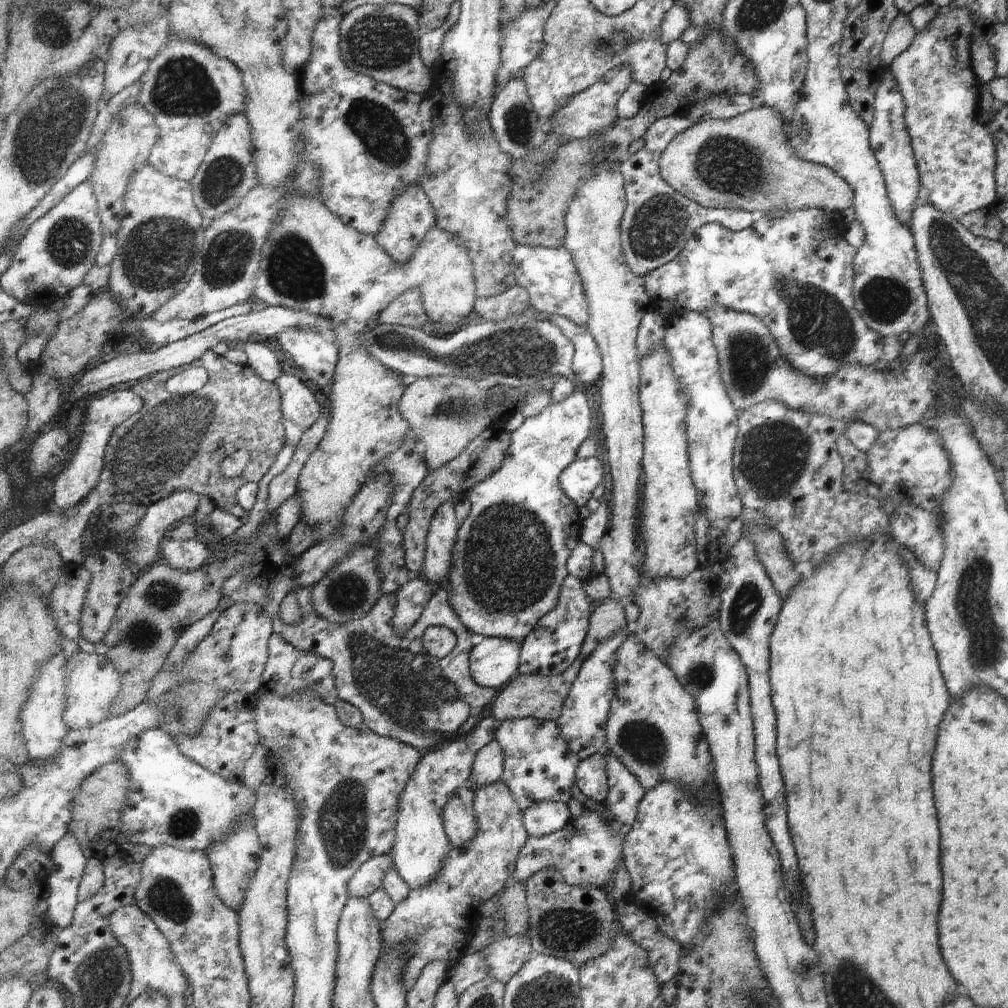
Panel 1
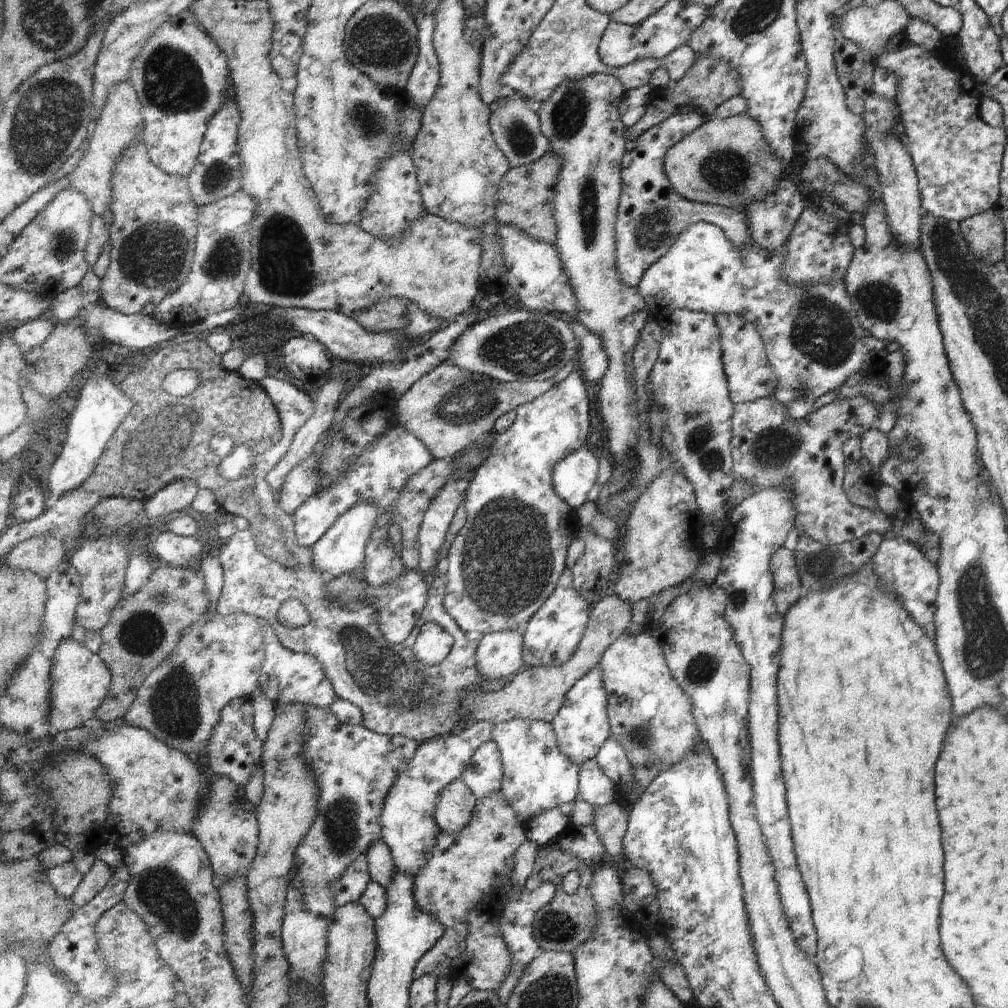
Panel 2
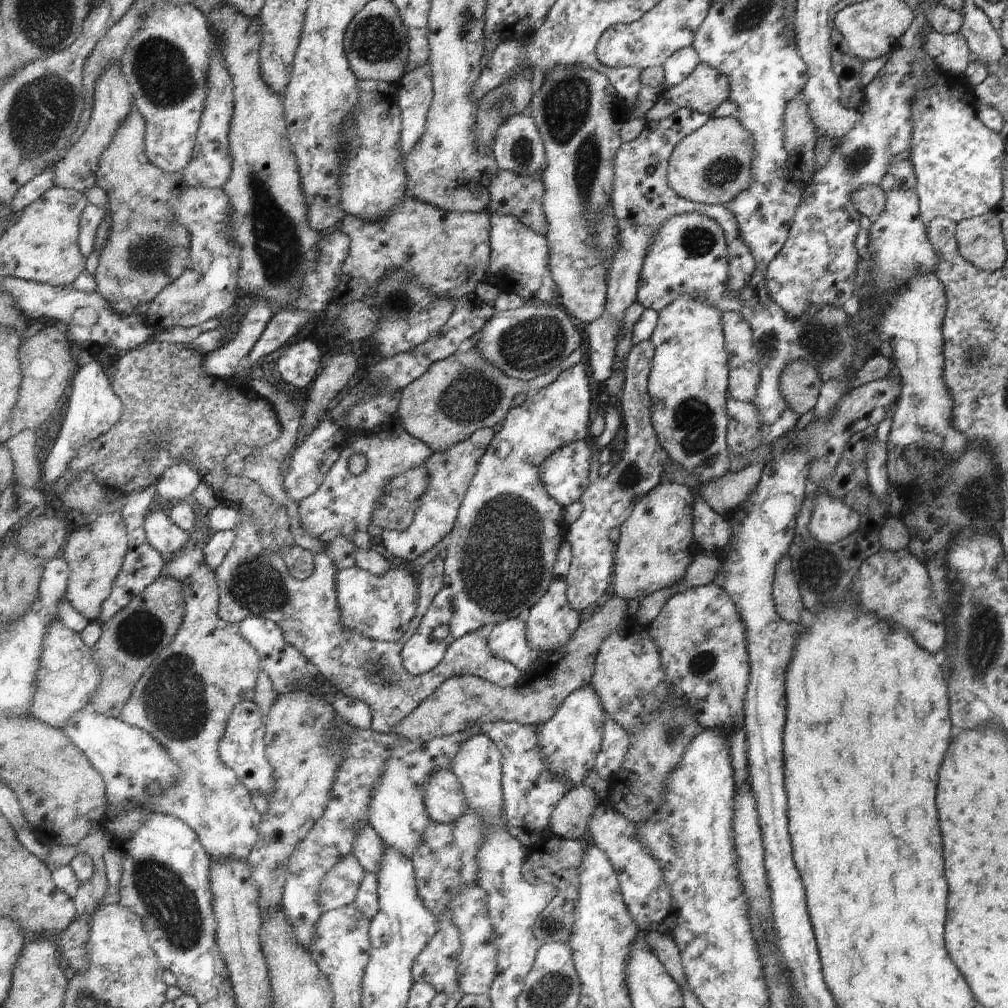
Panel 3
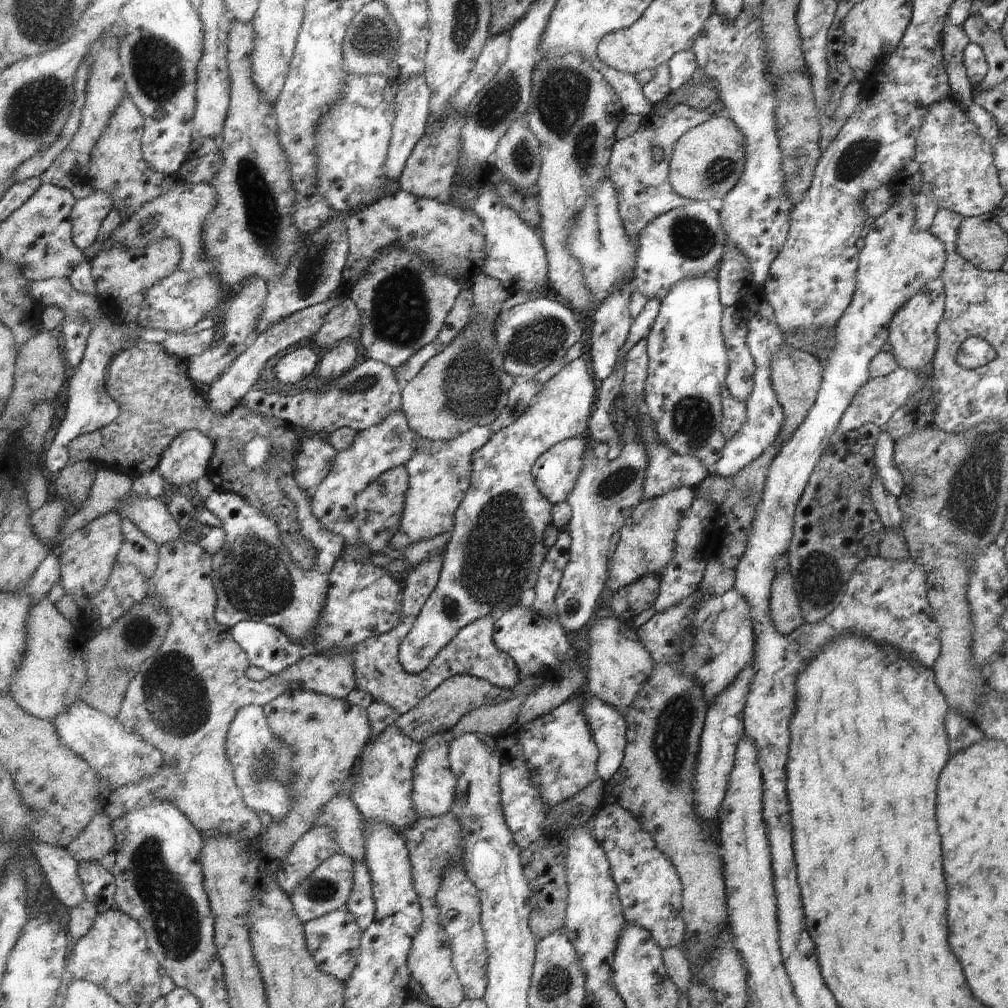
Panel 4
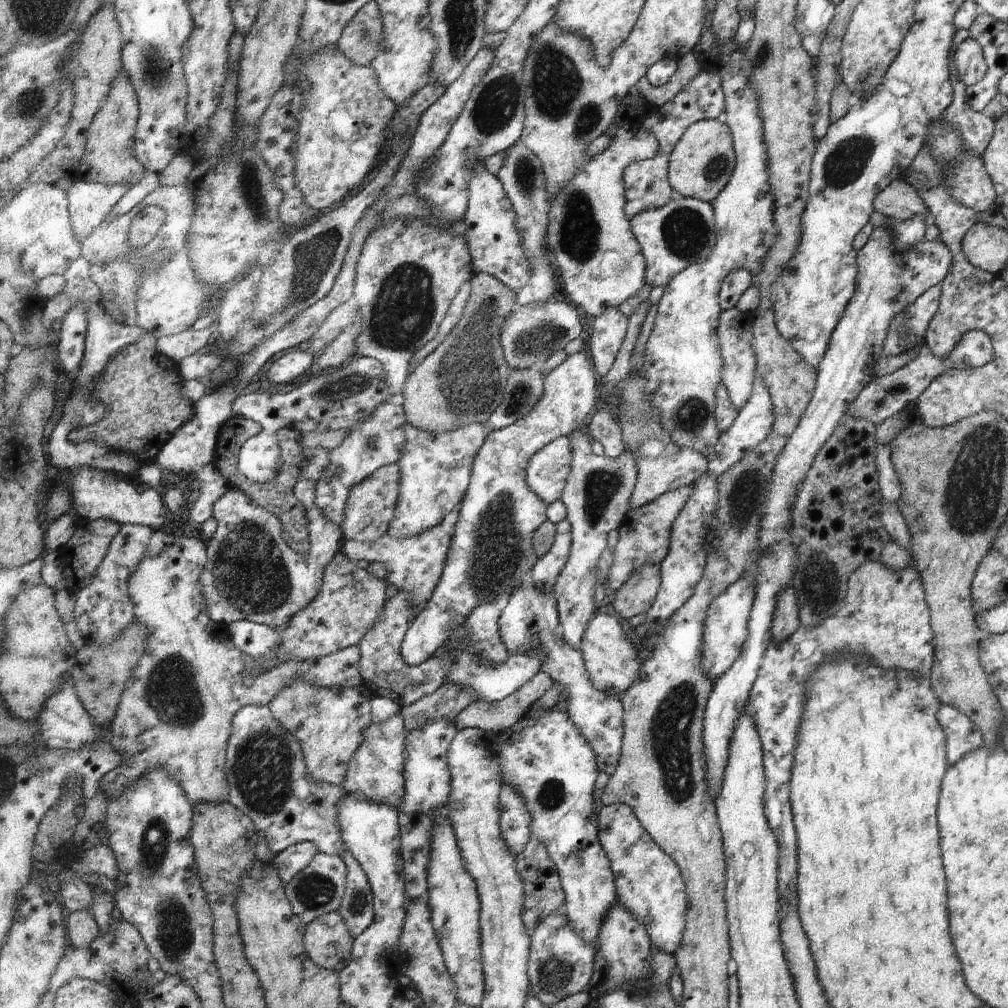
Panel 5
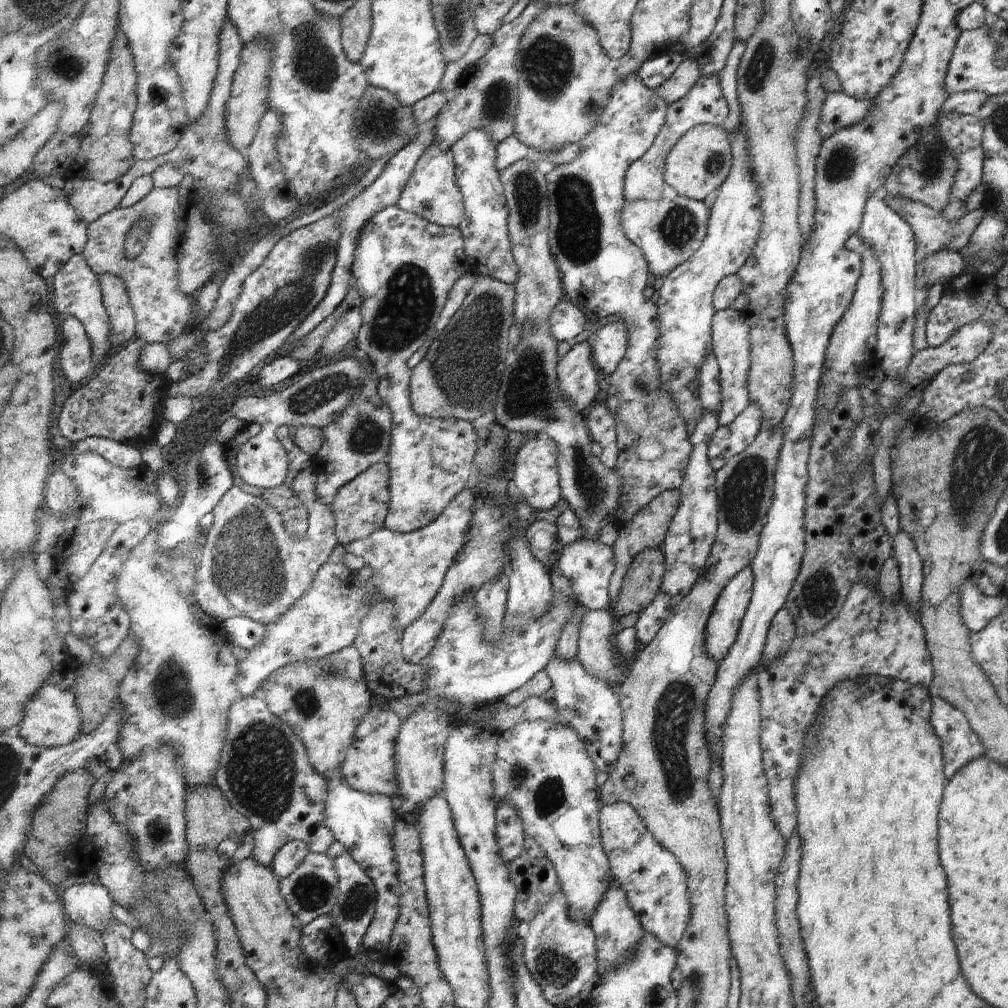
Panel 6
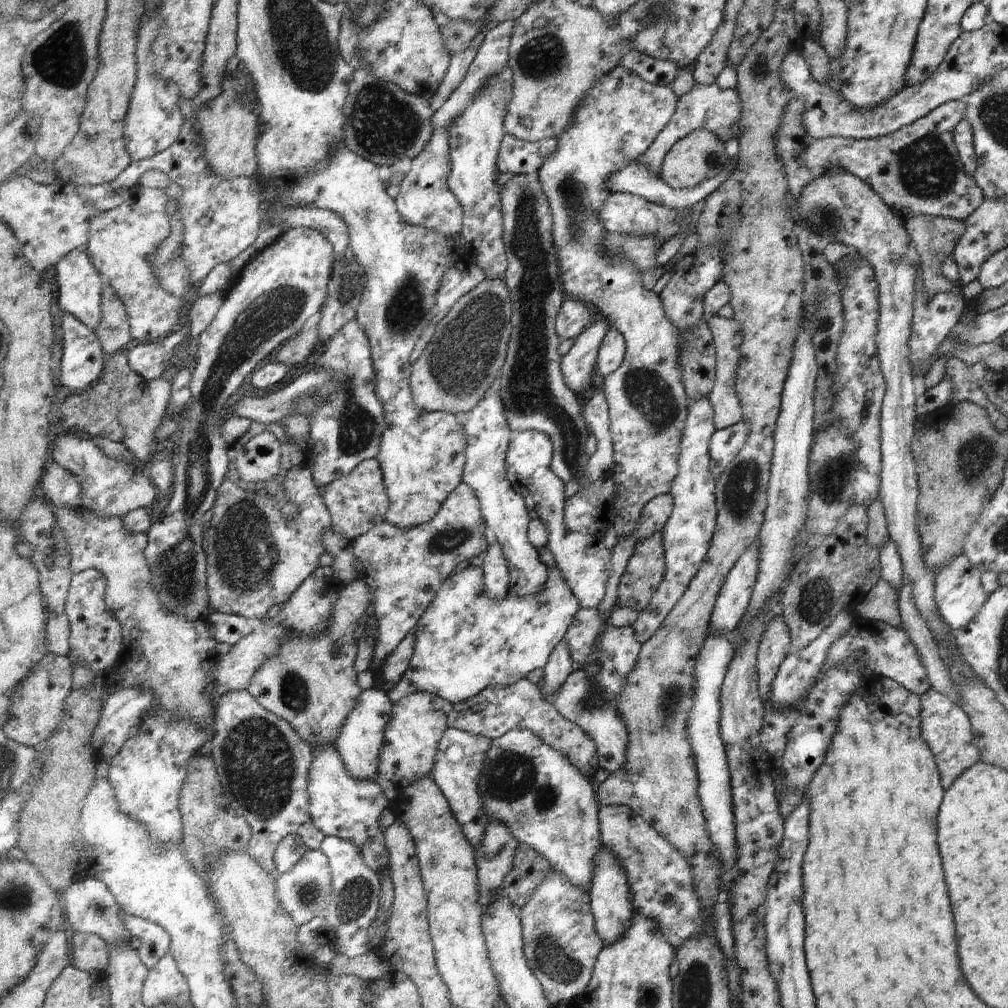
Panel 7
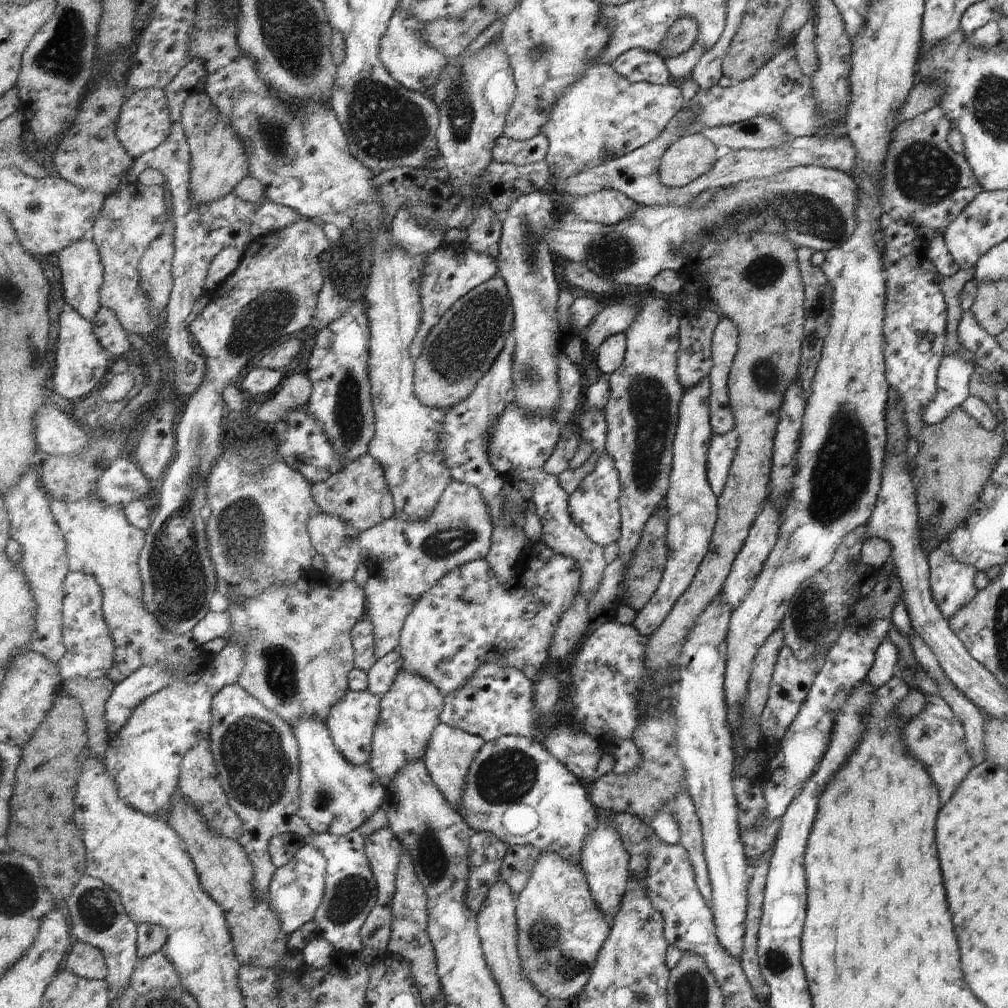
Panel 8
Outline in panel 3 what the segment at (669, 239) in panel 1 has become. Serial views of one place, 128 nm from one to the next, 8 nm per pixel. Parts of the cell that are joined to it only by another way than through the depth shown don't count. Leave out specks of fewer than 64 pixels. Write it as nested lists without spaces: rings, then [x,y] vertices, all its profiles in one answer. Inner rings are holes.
[[[682,108],[655,125],[647,125],[636,139],[623,143],[617,153],[614,162],[616,182],[611,206],[613,214],[617,217],[619,234],[608,274],[608,304],[605,314],[584,329],[589,342],[592,376],[598,381],[605,382],[613,376],[618,336],[623,332],[626,312],[638,300],[645,259],[648,258],[649,251],[656,242],[656,234],[666,220],[687,213],[701,213],[720,225],[729,252],[729,280],[726,289],[738,291],[744,287],[757,268],[753,254],[738,233],[737,220],[734,219],[733,212],[725,208],[725,205],[706,205],[687,200],[677,194],[669,184],[668,170],[673,151],[681,140],[707,123],[709,117],[710,115]]]

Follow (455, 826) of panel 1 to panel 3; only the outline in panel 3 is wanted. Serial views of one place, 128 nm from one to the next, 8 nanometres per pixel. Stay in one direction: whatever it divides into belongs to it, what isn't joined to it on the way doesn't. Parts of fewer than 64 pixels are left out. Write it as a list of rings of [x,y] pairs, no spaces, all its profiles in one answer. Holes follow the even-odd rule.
[[[452,770],[439,771],[426,789],[425,804],[433,821],[455,823],[469,812],[464,784]]]

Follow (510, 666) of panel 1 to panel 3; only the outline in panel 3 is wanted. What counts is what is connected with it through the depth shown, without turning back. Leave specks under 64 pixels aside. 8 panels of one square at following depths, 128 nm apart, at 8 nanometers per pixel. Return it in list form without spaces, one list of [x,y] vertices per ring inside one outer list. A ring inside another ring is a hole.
[[[527,610],[515,618],[494,624],[487,638],[492,653],[498,659],[516,665],[523,672],[534,668],[542,660],[542,655],[534,651],[526,639],[528,618]]]

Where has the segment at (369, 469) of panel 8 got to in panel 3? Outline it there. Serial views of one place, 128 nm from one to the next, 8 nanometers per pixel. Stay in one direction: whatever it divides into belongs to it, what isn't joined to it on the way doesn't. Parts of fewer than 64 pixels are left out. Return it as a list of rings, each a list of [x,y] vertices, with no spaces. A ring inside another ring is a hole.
[[[417,467],[396,476],[378,501],[373,524],[384,532],[406,531],[416,520],[421,499],[431,482],[425,467]]]

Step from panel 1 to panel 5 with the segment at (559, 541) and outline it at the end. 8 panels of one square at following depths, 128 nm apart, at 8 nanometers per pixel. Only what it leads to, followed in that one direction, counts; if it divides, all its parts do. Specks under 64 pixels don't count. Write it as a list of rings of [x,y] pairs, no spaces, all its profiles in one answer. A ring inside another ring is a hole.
[[[581,350],[574,355],[569,355],[561,366],[553,369],[546,376],[545,396],[537,404],[537,408],[515,424],[488,434],[488,439],[473,463],[472,483],[459,504],[460,518],[456,524],[456,534],[447,556],[444,574],[441,575],[435,595],[429,605],[416,616],[402,644],[402,655],[409,666],[418,667],[427,662],[441,646],[445,646],[459,627],[466,624],[466,620],[482,602],[495,601],[499,594],[499,588],[497,588],[499,584],[501,588],[509,588],[513,586],[513,582],[517,582],[517,588],[519,588],[521,582],[531,577],[532,568],[540,559],[534,550],[534,536],[549,521],[549,504],[541,500],[528,483],[529,463],[536,452],[555,439],[569,437],[575,431],[581,431],[581,426],[585,424],[587,416],[595,410],[595,404],[598,404],[597,390],[599,390],[599,382],[597,382],[593,364],[589,362],[587,354]]]

